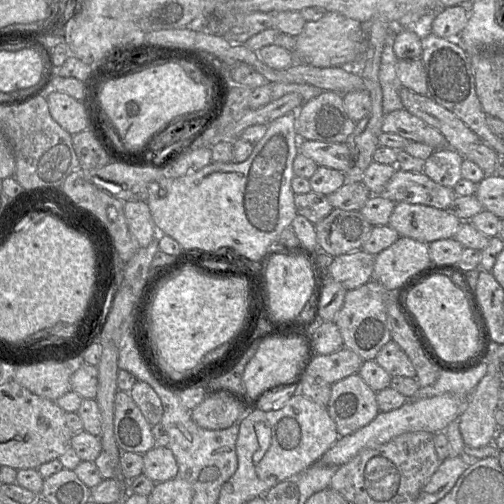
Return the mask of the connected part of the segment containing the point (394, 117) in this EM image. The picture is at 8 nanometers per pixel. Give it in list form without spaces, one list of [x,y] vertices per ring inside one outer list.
[[[395,110],[384,115],[382,132],[398,134],[408,141],[427,144],[434,149],[447,147],[445,137],[407,110]]]

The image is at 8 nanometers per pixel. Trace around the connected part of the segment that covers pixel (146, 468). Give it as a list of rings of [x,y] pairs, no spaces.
[[[154,446],[143,454],[143,474],[159,483],[173,479],[178,474],[178,465],[168,447]]]

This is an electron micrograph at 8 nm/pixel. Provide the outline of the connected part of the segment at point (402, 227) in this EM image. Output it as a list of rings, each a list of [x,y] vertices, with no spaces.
[[[395,203],[388,226],[395,229],[400,237],[408,237],[429,244],[454,238],[461,220],[447,210],[431,206]]]

